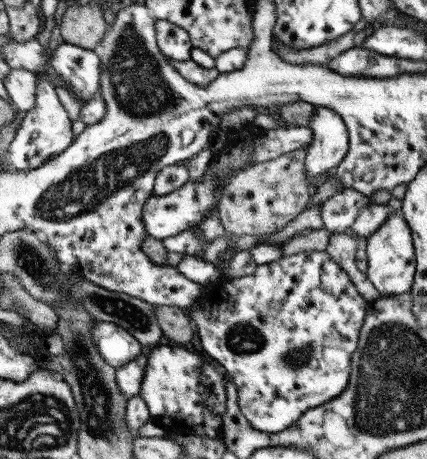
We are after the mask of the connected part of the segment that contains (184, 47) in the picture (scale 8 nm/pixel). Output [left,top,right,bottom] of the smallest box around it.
[154,20,193,62]

